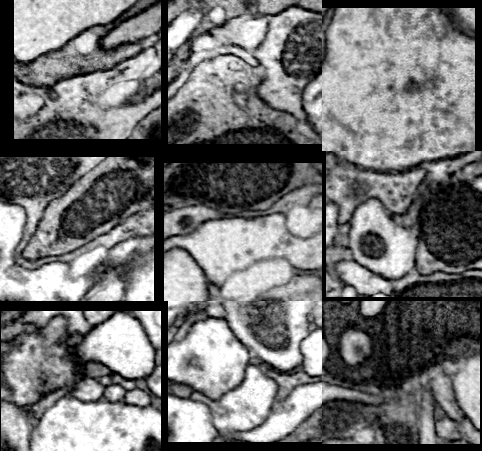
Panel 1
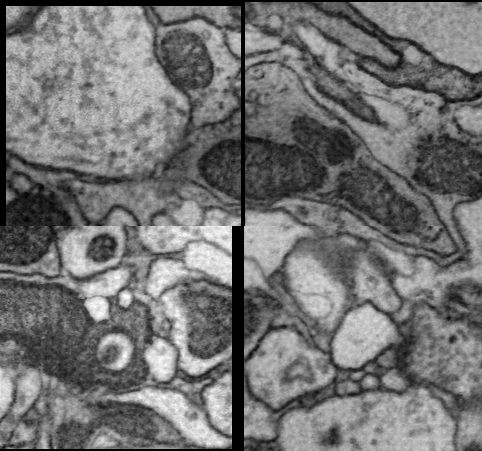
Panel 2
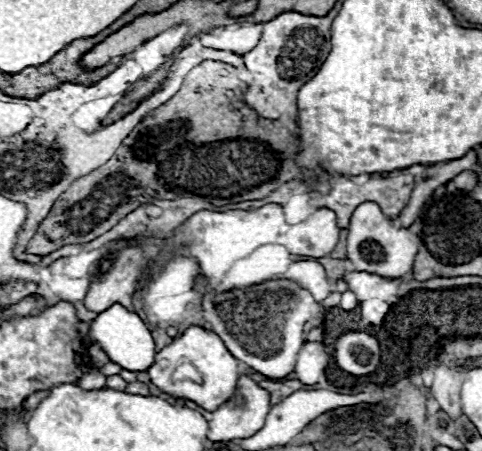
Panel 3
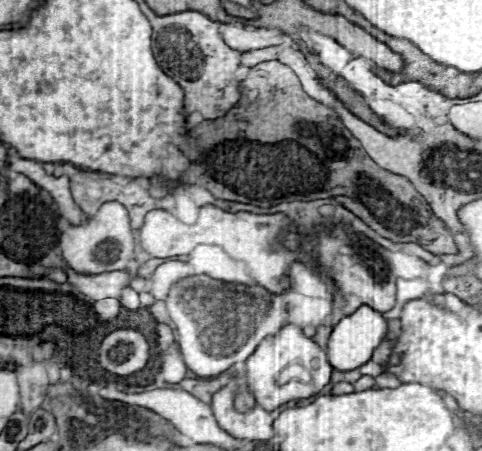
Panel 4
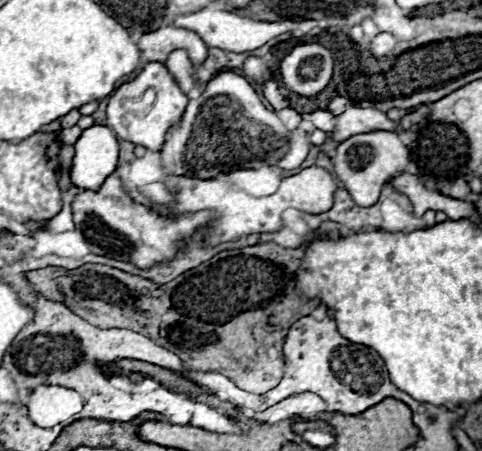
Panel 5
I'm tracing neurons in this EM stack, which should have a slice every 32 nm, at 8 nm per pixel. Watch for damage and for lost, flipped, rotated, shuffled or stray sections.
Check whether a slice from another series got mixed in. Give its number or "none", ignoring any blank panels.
none

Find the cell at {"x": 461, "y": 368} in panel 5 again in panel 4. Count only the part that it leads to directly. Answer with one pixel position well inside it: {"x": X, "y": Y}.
{"x": 77, "y": 86}

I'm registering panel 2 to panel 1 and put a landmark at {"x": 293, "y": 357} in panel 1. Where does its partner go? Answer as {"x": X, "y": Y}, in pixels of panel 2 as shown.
{"x": 186, "y": 363}

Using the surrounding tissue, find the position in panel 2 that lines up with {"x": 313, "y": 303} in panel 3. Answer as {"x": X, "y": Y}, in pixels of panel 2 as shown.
{"x": 159, "y": 300}

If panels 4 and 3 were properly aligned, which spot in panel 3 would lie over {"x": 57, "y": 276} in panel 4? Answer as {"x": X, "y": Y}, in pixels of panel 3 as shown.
{"x": 424, "y": 276}

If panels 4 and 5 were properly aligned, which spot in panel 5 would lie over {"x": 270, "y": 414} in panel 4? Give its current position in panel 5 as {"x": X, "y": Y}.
{"x": 148, "y": 58}

